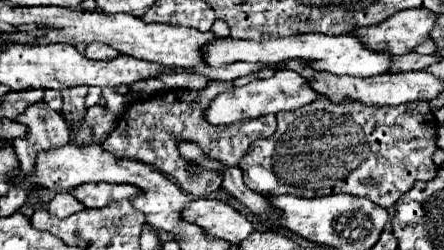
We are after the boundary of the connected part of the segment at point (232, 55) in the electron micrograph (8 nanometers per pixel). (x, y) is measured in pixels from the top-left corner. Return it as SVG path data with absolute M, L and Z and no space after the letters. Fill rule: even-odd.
M295 34L289 38L279 40L265 40L265 42L253 42L253 40L235 40L225 38L217 40L215 44L205 46L205 58L211 66L225 66L229 62L257 62L257 64L279 64L291 58L301 58L305 62L313 62L315 70L325 70L331 74L347 74L357 78L369 78L377 74L387 74L389 66L393 62L393 56L389 52L369 50L357 34L341 34L341 36L327 36L327 34Z

